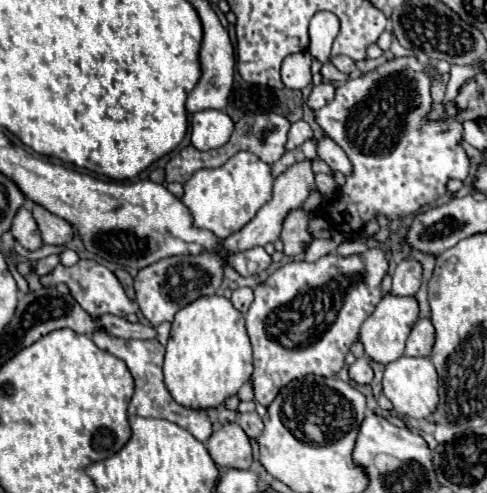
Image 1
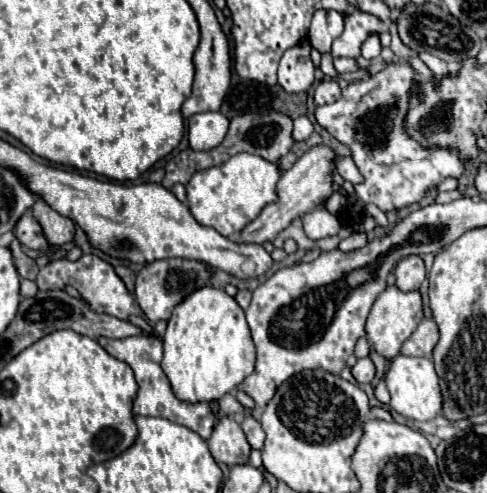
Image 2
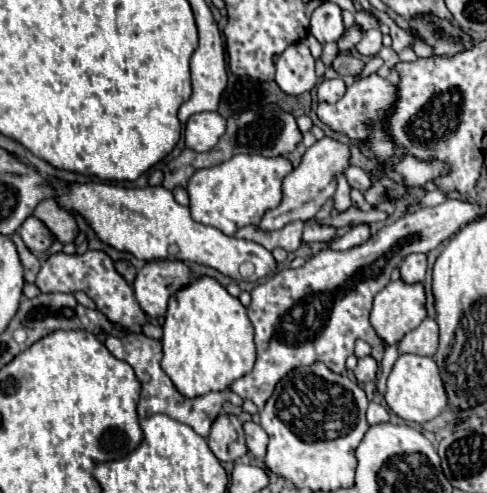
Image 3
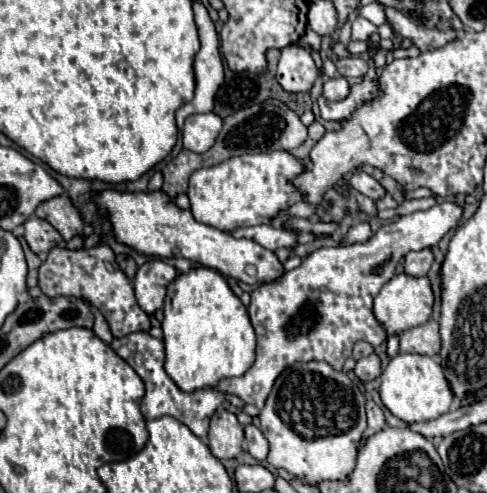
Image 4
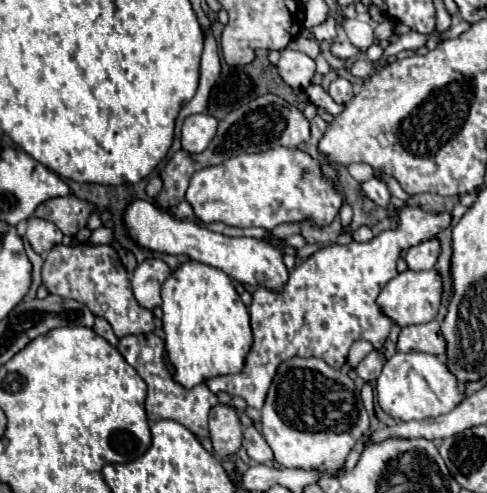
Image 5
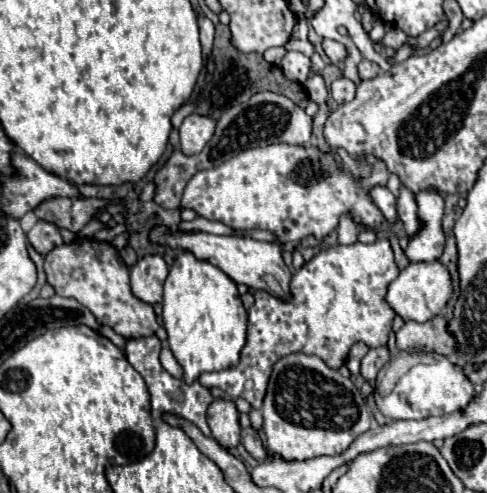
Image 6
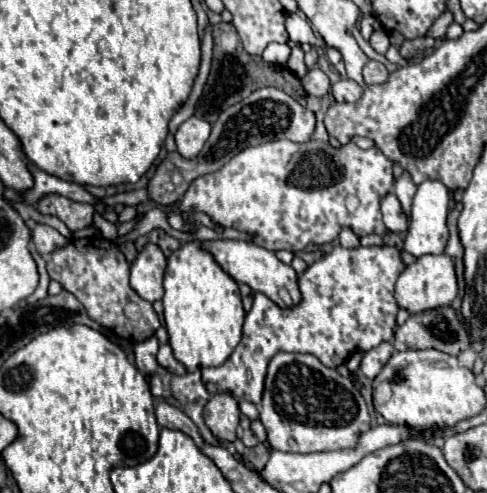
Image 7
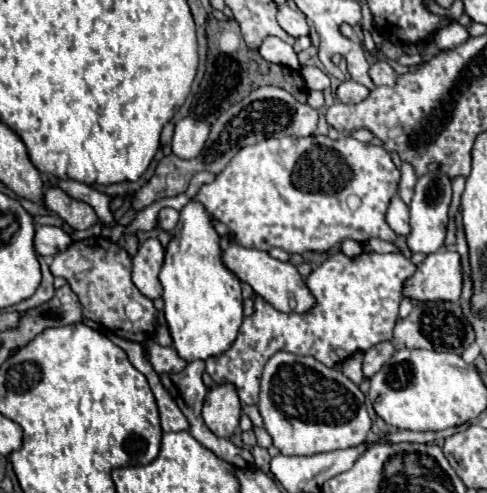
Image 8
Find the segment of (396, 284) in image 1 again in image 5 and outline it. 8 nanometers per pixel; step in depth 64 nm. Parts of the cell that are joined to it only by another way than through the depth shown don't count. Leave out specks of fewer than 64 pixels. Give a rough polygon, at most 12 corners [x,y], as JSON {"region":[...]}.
{"region":[[440,240],[408,248],[404,260],[412,270],[434,268]]}

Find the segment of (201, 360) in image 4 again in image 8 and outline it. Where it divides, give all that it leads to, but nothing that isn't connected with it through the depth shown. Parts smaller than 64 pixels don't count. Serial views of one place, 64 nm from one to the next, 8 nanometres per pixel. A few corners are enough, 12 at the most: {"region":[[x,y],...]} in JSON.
{"region":[[190,200],[160,282],[174,348],[230,348],[242,286],[222,260],[214,216]]}

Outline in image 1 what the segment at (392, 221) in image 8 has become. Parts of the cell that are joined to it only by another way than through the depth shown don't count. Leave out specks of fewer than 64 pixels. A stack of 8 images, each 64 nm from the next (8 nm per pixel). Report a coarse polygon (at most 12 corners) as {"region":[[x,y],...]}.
{"region":[[330,138],[318,140],[318,156],[336,172],[350,176],[352,164]]}

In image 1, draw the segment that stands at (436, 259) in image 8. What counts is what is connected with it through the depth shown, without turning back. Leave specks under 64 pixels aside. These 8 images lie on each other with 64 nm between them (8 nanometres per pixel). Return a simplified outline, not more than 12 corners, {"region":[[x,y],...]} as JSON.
{"region":[[386,294],[360,328],[366,356],[390,364],[418,322],[414,296]]}

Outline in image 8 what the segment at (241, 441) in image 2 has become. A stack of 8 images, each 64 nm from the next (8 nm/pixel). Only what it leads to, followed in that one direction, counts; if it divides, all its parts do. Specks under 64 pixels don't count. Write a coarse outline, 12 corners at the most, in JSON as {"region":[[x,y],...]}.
{"region":[[216,384],[204,398],[202,418],[222,438],[240,420],[234,384]]}

